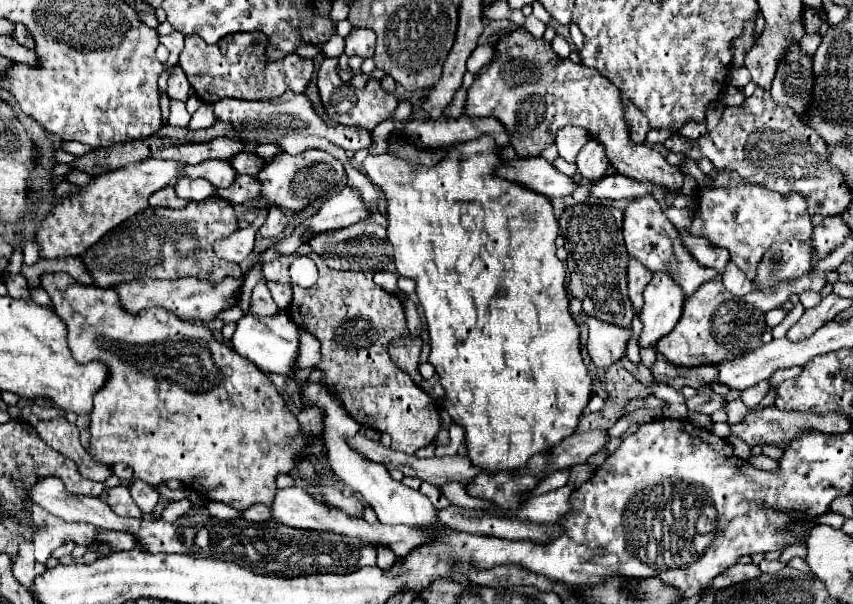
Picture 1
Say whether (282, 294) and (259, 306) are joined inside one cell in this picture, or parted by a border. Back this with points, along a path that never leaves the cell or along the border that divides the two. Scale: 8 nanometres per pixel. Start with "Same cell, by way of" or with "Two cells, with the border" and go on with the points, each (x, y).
Two cells, with the border (265, 280), (276, 305), (284, 311)

